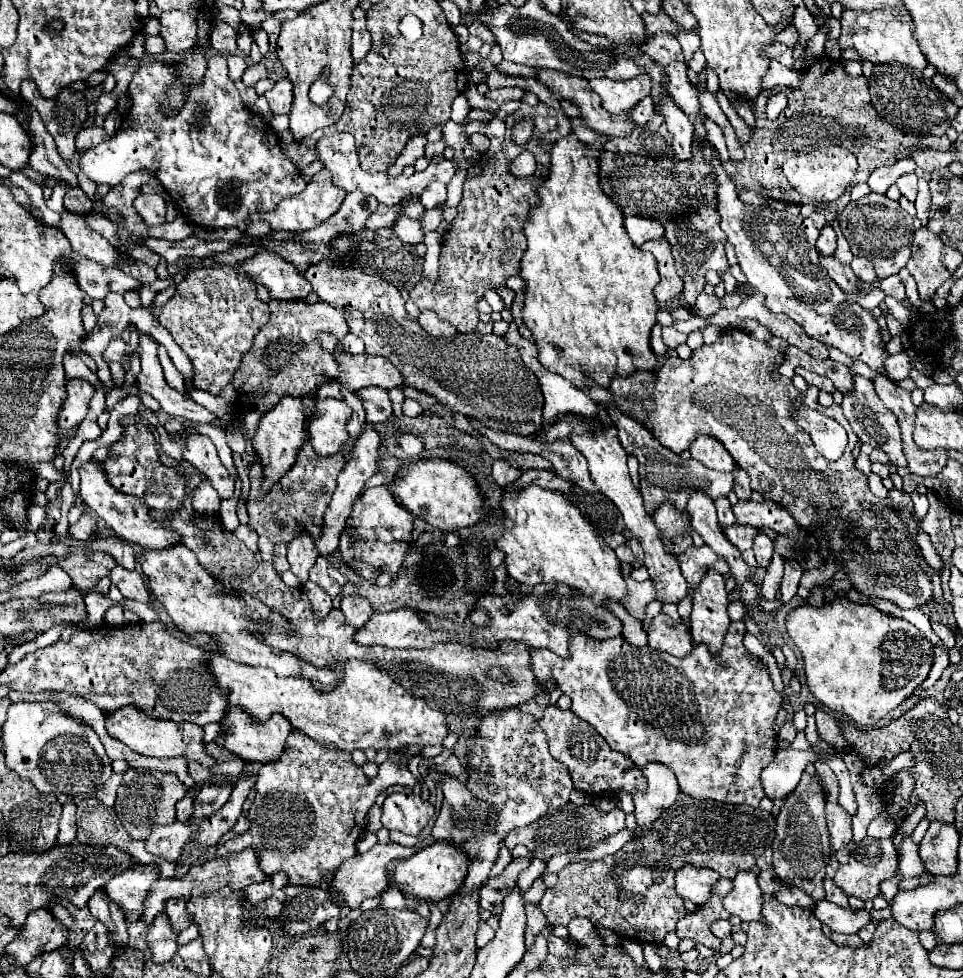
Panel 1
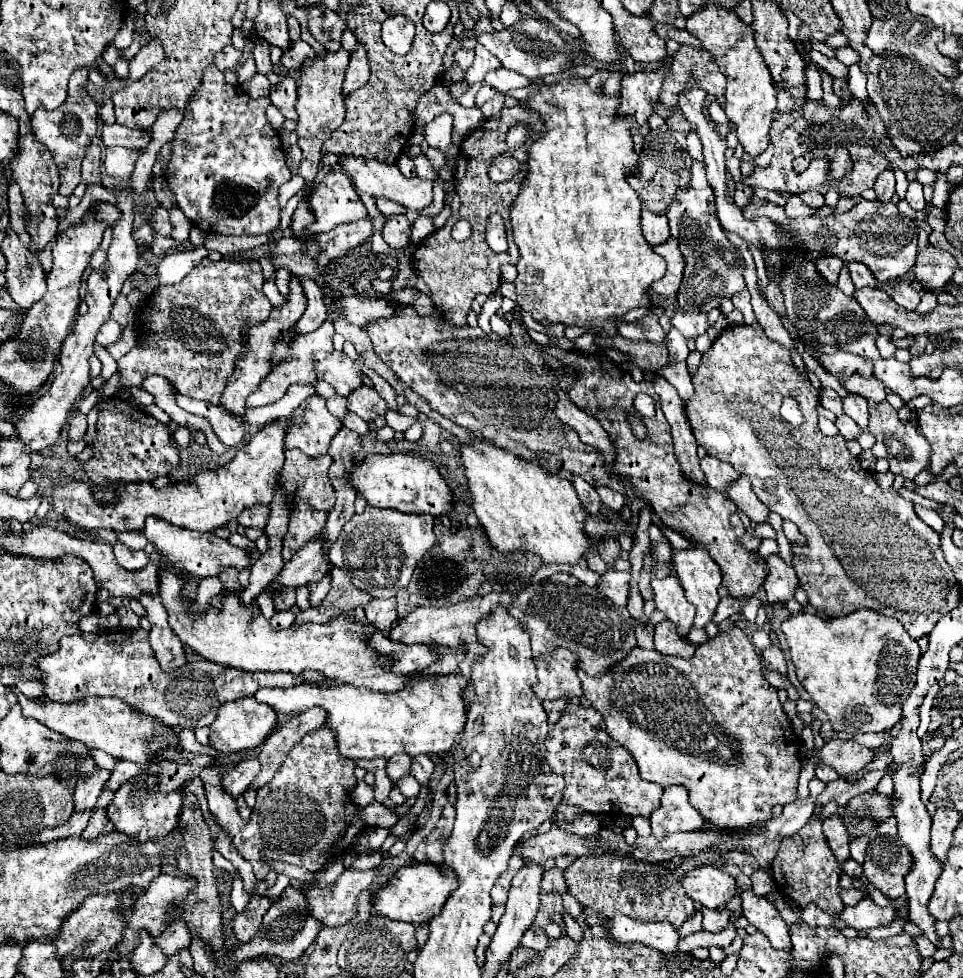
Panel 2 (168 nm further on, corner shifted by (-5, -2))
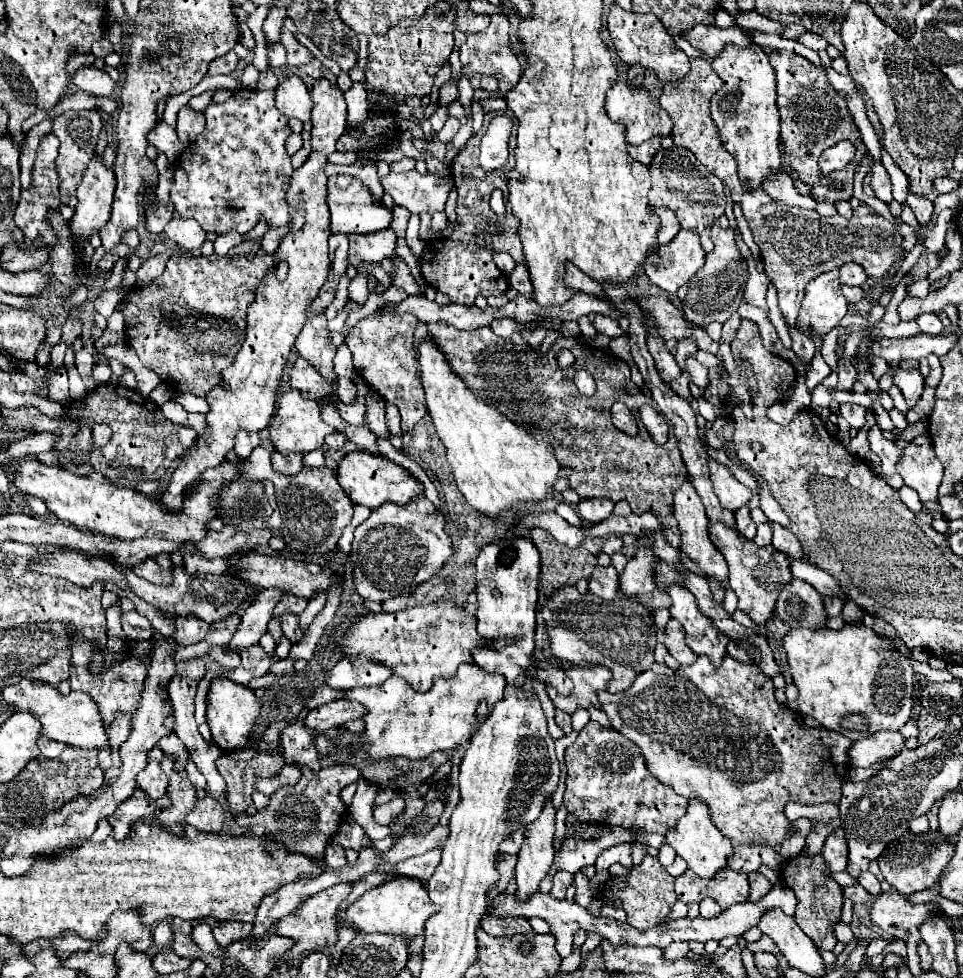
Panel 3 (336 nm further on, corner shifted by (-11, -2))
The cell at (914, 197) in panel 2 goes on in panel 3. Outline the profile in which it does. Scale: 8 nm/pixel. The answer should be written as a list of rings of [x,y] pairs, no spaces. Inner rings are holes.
[[[908,194],[908,206],[910,210],[914,212],[916,220],[922,224],[922,226],[928,226],[930,220],[932,220],[932,214],[934,214],[934,204],[928,200],[928,198],[918,198],[914,194]]]

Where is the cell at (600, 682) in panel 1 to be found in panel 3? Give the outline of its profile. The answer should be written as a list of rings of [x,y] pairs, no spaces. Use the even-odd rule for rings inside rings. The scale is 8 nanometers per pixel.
[[[704,656],[678,670],[670,670],[666,664],[652,664],[636,676],[630,690],[622,694],[600,692],[600,704],[612,728],[640,746],[648,770],[676,794],[704,800],[710,806],[714,826],[734,844],[780,846],[796,834],[794,824],[784,814],[784,806],[788,802],[838,804],[842,784],[854,768],[846,758],[846,750],[854,744],[850,738],[822,726],[806,726],[800,712],[776,702],[772,680],[754,662],[740,664],[732,656],[726,656],[720,668],[714,668]]]

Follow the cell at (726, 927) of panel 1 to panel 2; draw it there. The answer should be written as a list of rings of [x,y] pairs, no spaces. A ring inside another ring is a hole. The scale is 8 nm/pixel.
[[[704,908],[702,914],[704,914],[702,926],[704,926],[706,932],[722,932],[728,926],[728,922],[730,922],[730,912],[728,910]]]

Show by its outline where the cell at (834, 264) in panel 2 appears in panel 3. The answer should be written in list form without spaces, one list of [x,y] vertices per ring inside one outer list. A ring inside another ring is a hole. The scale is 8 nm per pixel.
[[[832,270],[814,278],[806,286],[796,328],[808,338],[812,338],[812,334],[824,338],[832,328],[840,324],[846,312],[848,312],[848,302],[840,292],[838,270]]]

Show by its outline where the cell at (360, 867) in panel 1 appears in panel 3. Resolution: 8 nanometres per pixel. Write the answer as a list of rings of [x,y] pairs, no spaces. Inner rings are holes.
[[[348,882],[322,890],[314,896],[306,898],[306,902],[300,902],[300,906],[296,906],[286,918],[282,918],[282,922],[276,924],[276,934],[290,938],[294,942],[294,946],[288,950],[286,956],[296,956],[296,954],[304,954],[304,952],[320,952],[336,942],[336,938],[338,938],[336,912],[340,910],[340,904],[348,896],[350,890],[352,890],[352,884],[348,884]]]

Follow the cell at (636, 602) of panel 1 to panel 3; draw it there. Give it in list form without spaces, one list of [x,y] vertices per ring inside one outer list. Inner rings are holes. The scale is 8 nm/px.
[[[596,566],[592,576],[590,576],[590,584],[588,590],[604,600],[614,600],[618,598],[618,574],[614,570],[614,566]]]

